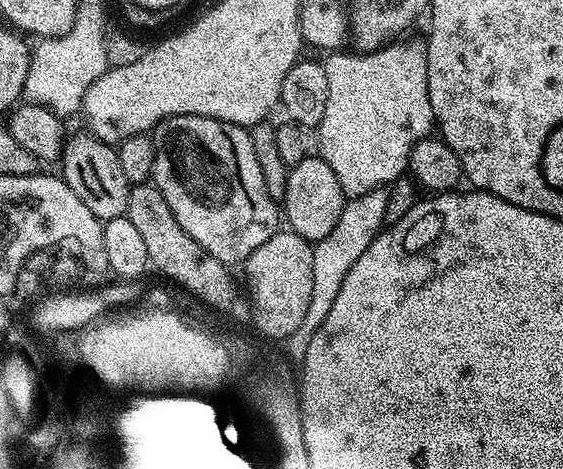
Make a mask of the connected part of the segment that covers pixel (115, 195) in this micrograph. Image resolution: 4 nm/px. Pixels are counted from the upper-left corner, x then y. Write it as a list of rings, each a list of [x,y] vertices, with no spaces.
[[[90,134],[75,136],[72,140],[70,137],[63,148],[62,164],[61,179],[81,202],[85,202],[85,206],[89,206],[89,210],[93,210],[97,219],[106,222],[126,213],[129,185],[121,171],[119,153],[112,145]]]

